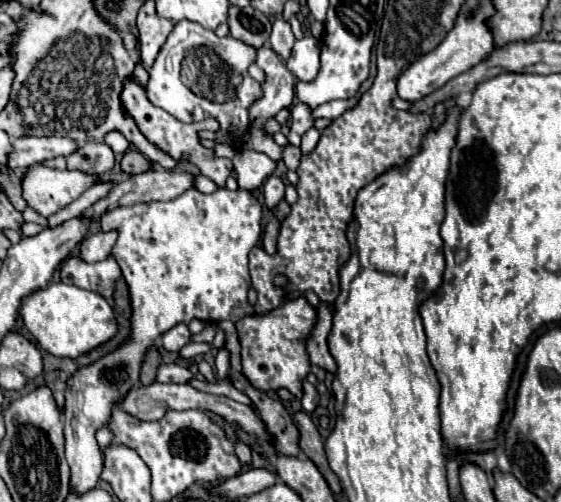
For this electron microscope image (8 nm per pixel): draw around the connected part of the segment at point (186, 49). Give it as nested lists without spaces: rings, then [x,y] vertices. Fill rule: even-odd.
[[[181,20],[175,24],[175,28],[169,34],[167,42],[163,44],[155,64],[149,70],[147,98],[151,104],[155,104],[157,108],[163,108],[171,116],[175,116],[179,122],[199,122],[209,116],[217,118],[221,128],[217,132],[203,132],[203,138],[209,138],[215,144],[227,144],[231,148],[237,148],[241,144],[245,132],[251,126],[247,104],[251,104],[251,100],[259,100],[259,96],[263,96],[259,82],[253,80],[247,72],[249,66],[255,64],[255,54],[257,54],[257,50],[251,48],[249,44],[243,44],[241,40],[235,40],[231,36],[219,38],[213,30],[207,30],[189,20]],[[203,44],[211,44],[211,48],[215,48],[215,52]],[[219,56],[223,56],[223,60],[227,60],[227,64],[237,74],[243,76],[243,84],[235,90],[235,98],[231,98],[231,100],[227,100],[227,96],[223,96],[223,82],[219,80],[219,64],[217,64]],[[229,126],[235,126],[233,134],[229,134]]]

